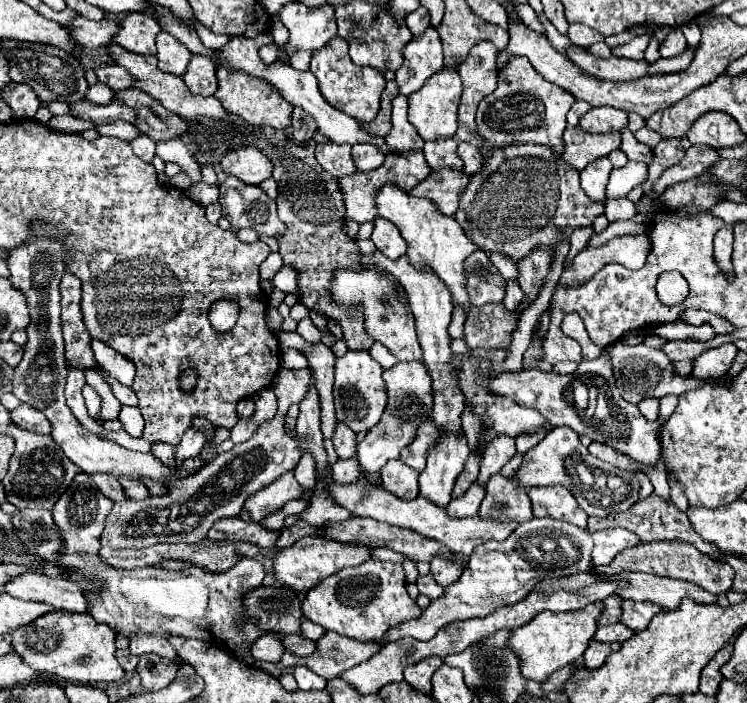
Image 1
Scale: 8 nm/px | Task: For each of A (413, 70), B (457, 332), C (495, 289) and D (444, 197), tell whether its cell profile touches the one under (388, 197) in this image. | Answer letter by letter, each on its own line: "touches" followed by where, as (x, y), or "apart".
A: apart
B: touches (460, 309)
C: touches (466, 278)
D: touches (432, 204)

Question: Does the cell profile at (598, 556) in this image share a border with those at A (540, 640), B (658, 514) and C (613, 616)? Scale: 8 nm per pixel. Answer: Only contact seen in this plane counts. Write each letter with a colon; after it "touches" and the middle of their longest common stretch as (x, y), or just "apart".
A: apart
B: touches (620, 529)
C: apart

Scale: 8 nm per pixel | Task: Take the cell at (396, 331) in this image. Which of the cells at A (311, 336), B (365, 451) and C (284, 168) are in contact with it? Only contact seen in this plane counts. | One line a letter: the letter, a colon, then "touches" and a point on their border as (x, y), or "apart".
A: apart
B: touches (410, 361)
C: touches (350, 306)

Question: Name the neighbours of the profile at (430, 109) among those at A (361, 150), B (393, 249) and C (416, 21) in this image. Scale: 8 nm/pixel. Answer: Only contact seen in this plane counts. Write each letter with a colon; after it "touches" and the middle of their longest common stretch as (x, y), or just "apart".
A: apart
B: apart
C: apart

